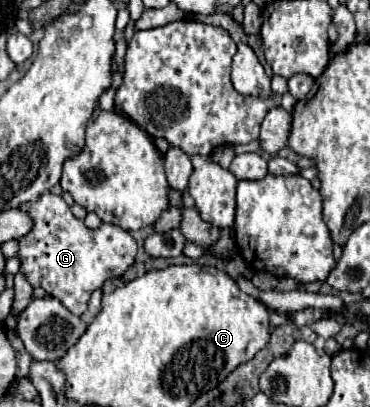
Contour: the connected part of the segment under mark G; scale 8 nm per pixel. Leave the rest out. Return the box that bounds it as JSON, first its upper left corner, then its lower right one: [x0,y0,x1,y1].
[18,193,136,315]

